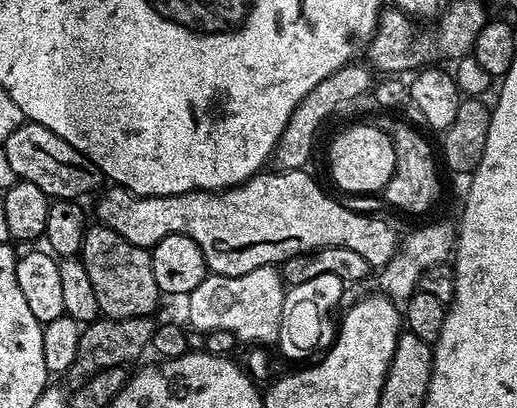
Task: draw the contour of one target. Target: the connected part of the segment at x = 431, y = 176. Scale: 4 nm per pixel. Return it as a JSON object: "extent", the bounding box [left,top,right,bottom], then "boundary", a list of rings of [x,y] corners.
{"extent":[377,114,439,212],"boundary":[[[383,114],[383,117],[377,120],[381,131],[386,134],[393,142],[393,150],[395,151],[395,173],[393,178],[389,178],[389,182],[384,186],[381,193],[382,199],[385,198],[399,212],[427,212],[439,200],[439,168],[437,163],[437,152],[431,149],[431,144],[418,132],[414,123],[408,122],[403,118],[396,118],[391,114]]]}

